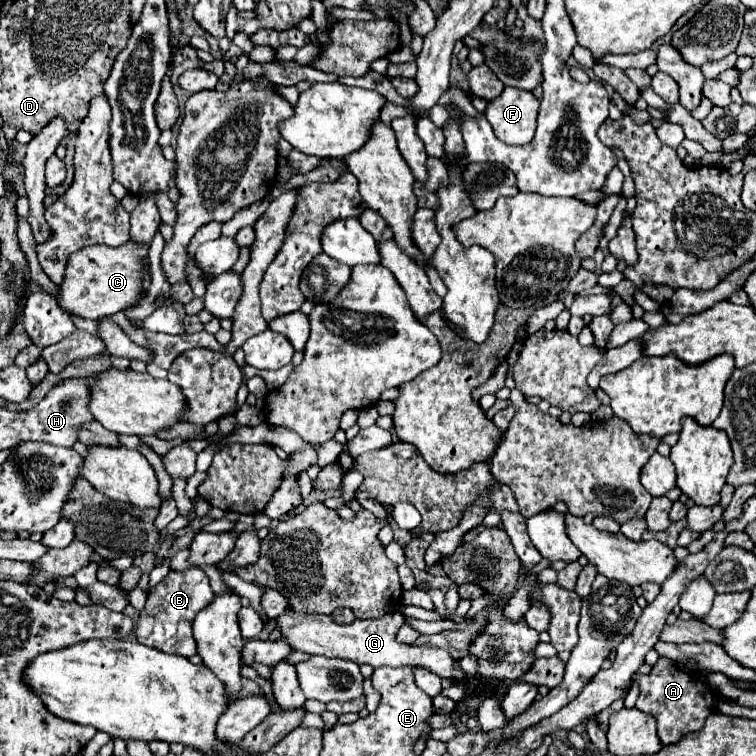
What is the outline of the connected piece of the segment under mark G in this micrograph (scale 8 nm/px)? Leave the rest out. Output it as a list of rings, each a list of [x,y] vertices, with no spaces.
[[[286,610],[284,614],[276,618],[276,626],[282,630],[282,636],[290,642],[294,650],[328,656],[328,658],[346,658],[356,664],[370,664],[374,668],[384,664],[386,666],[420,666],[440,674],[442,678],[456,678],[456,682],[464,680],[462,668],[452,670],[452,656],[446,650],[396,642],[396,632],[400,628],[400,622],[404,622],[404,616],[400,612],[386,614],[376,620],[354,620],[352,624],[346,624],[346,626],[336,624],[330,616],[324,616],[324,614],[298,614],[294,610]]]

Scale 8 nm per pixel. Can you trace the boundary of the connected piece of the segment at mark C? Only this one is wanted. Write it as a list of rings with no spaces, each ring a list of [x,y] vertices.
[[[128,240],[122,246],[88,246],[78,250],[68,258],[66,278],[60,286],[60,294],[56,300],[64,306],[66,312],[78,314],[82,318],[100,320],[108,314],[122,312],[134,306],[144,294],[144,260],[148,258],[148,246]]]

